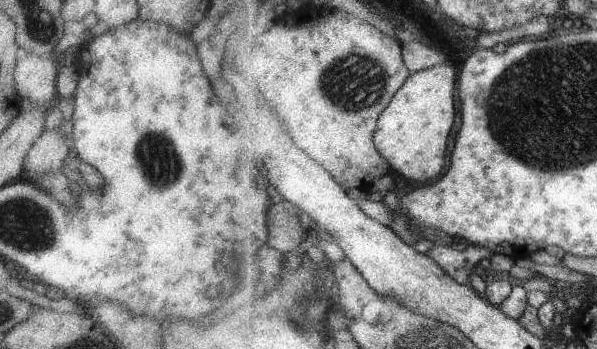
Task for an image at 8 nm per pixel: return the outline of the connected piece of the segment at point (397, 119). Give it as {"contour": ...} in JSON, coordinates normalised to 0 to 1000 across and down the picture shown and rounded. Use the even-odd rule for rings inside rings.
{"contour":[[[735,183],[690,209],[638,332],[630,407],[663,496],[702,524],[719,524],[745,496],[752,404],[765,347],[771,206],[759,186]]]}

